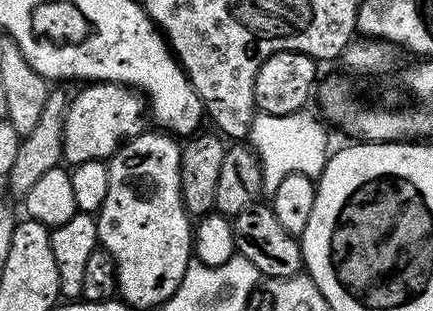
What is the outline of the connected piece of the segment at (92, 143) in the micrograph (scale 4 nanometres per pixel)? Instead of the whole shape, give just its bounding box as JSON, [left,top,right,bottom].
[63,82,145,166]

